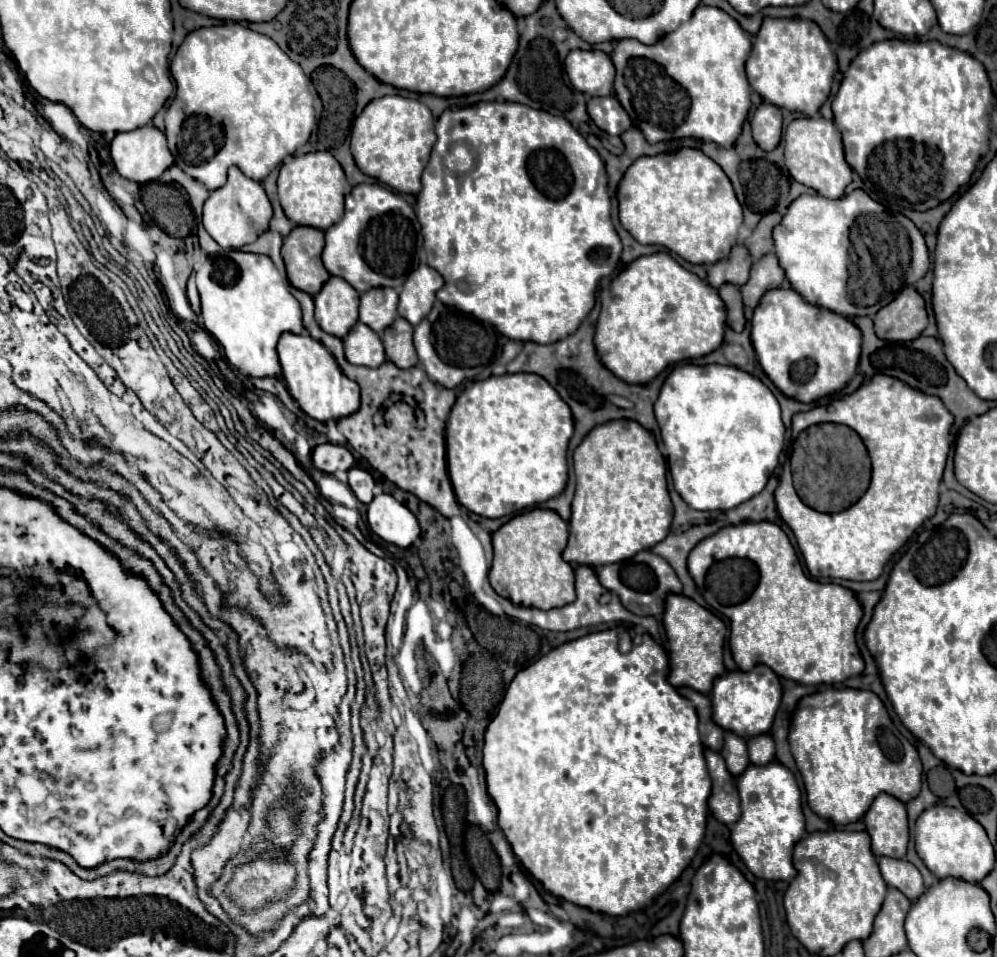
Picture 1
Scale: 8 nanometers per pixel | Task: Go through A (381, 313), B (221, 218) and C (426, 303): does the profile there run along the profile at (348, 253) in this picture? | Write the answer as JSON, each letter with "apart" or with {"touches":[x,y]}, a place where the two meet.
{"A":{"touches":[380,286]},"B":"apart","C":{"touches":[410,274]}}

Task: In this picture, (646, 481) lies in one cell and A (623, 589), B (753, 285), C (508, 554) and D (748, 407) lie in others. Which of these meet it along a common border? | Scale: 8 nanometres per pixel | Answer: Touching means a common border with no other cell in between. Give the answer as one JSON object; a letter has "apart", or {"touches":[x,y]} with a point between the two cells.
{"A":{"touches":[622,560]},"B":"apart","C":{"touches":[565,547]},"D":{"touches":[666,459]}}

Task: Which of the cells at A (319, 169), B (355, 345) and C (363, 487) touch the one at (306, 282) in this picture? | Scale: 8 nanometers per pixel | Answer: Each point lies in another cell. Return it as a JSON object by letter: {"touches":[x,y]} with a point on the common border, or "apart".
{"A":{"touches":[310,226]},"B":"apart","C":"apart"}

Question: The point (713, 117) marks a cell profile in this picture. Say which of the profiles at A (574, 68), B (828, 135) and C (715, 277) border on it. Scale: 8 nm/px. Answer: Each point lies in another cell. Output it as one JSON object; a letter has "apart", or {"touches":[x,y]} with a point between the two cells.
{"A":{"touches":[614,73]},"B":"apart","C":"apart"}

